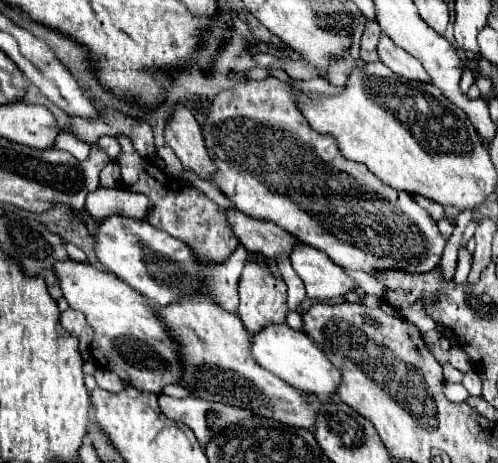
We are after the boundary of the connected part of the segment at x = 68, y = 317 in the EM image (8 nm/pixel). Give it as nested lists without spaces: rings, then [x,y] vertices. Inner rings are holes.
[[[66,309],[62,315],[60,315],[60,323],[62,323],[62,327],[68,331],[68,333],[72,333],[72,335],[76,335],[78,339],[80,339],[80,349],[82,351],[88,351],[90,349],[90,343],[92,343],[92,329],[88,327],[88,323],[86,323],[86,317],[84,317],[84,313],[82,311],[76,311],[76,309]]]

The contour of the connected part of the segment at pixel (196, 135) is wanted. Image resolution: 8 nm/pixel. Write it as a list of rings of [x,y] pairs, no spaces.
[[[176,105],[176,111],[164,135],[166,135],[166,145],[174,149],[184,169],[196,173],[204,181],[210,181],[214,177],[214,171],[218,169],[214,167],[214,161],[208,155],[202,129],[194,119],[194,115],[184,105]]]

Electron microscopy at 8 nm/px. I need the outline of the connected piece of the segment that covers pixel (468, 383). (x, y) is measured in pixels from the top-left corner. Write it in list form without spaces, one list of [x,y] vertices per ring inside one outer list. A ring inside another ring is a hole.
[[[474,371],[464,373],[462,385],[470,391],[470,395],[472,395],[472,397],[480,397],[480,393],[482,393],[482,379],[480,379]]]

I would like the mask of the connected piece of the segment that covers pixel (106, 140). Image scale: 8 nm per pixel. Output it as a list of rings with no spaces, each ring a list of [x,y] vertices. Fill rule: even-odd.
[[[107,135],[100,137],[98,139],[98,146],[106,152],[111,160],[116,159],[121,152],[121,146],[116,137]]]

